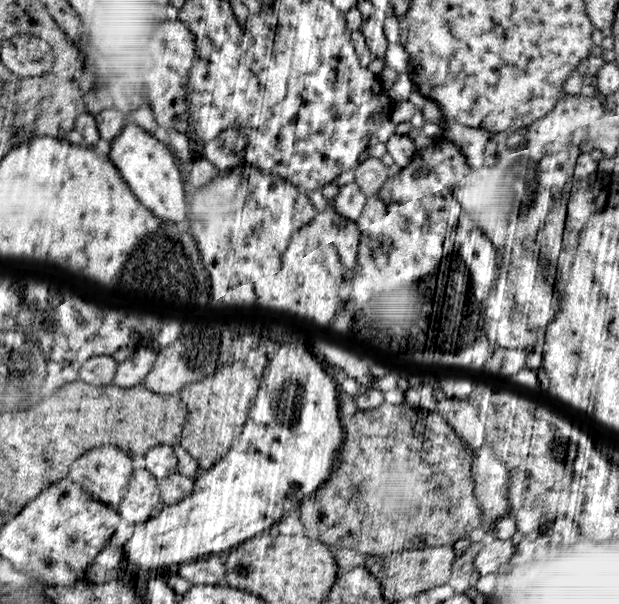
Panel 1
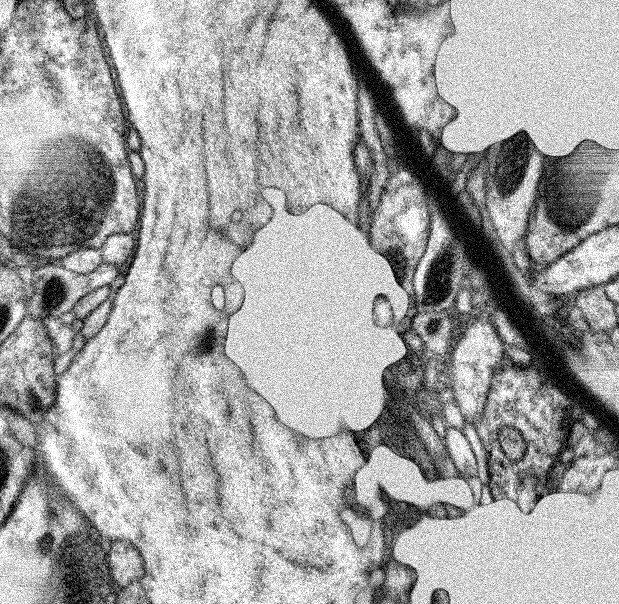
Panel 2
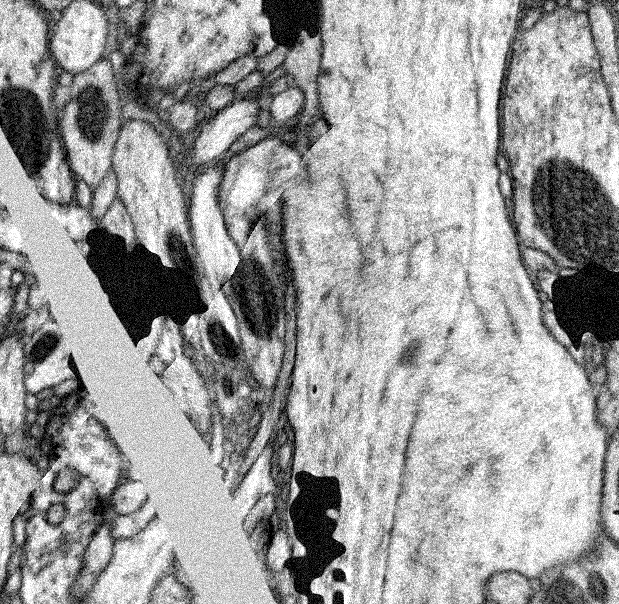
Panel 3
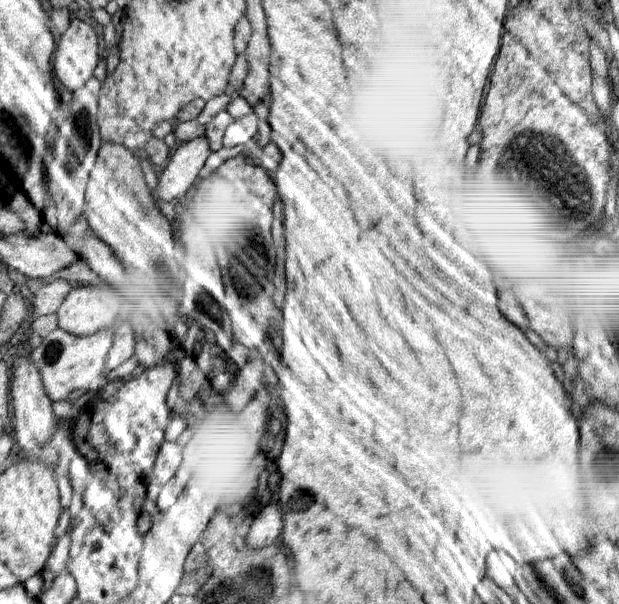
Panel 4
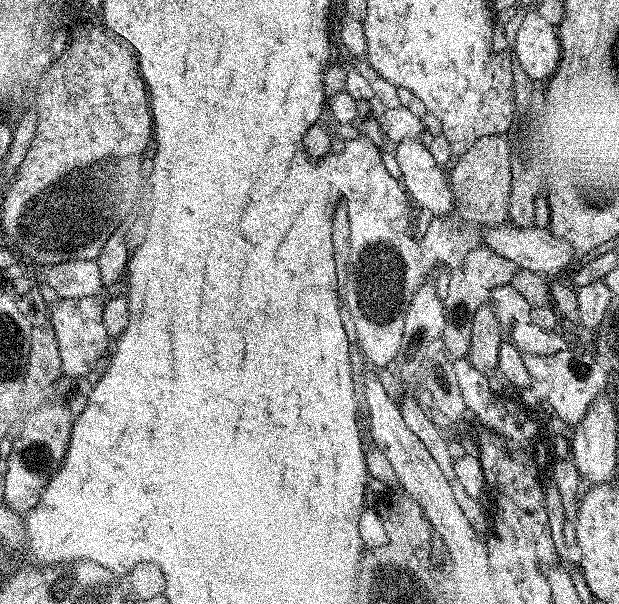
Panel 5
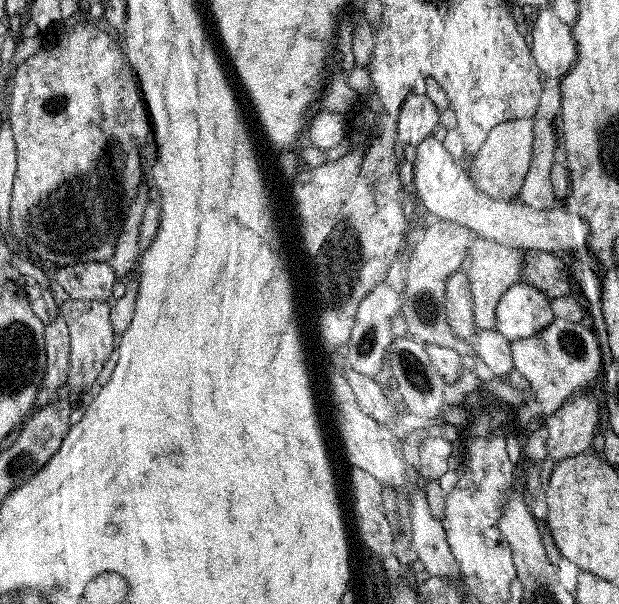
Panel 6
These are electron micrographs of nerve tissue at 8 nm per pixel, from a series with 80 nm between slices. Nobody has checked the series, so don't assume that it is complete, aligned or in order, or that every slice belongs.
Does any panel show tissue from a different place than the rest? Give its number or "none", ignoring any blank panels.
1

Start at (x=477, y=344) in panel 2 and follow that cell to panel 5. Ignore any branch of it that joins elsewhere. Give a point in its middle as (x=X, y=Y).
(x=486, y=338)

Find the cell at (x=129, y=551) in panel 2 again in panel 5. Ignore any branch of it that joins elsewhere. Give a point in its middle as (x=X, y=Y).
(x=148, y=581)

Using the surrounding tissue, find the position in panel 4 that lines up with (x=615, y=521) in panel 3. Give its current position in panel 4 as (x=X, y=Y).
(x=589, y=506)

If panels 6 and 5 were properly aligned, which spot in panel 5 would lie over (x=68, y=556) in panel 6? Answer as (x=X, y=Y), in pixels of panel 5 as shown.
(x=112, y=545)

